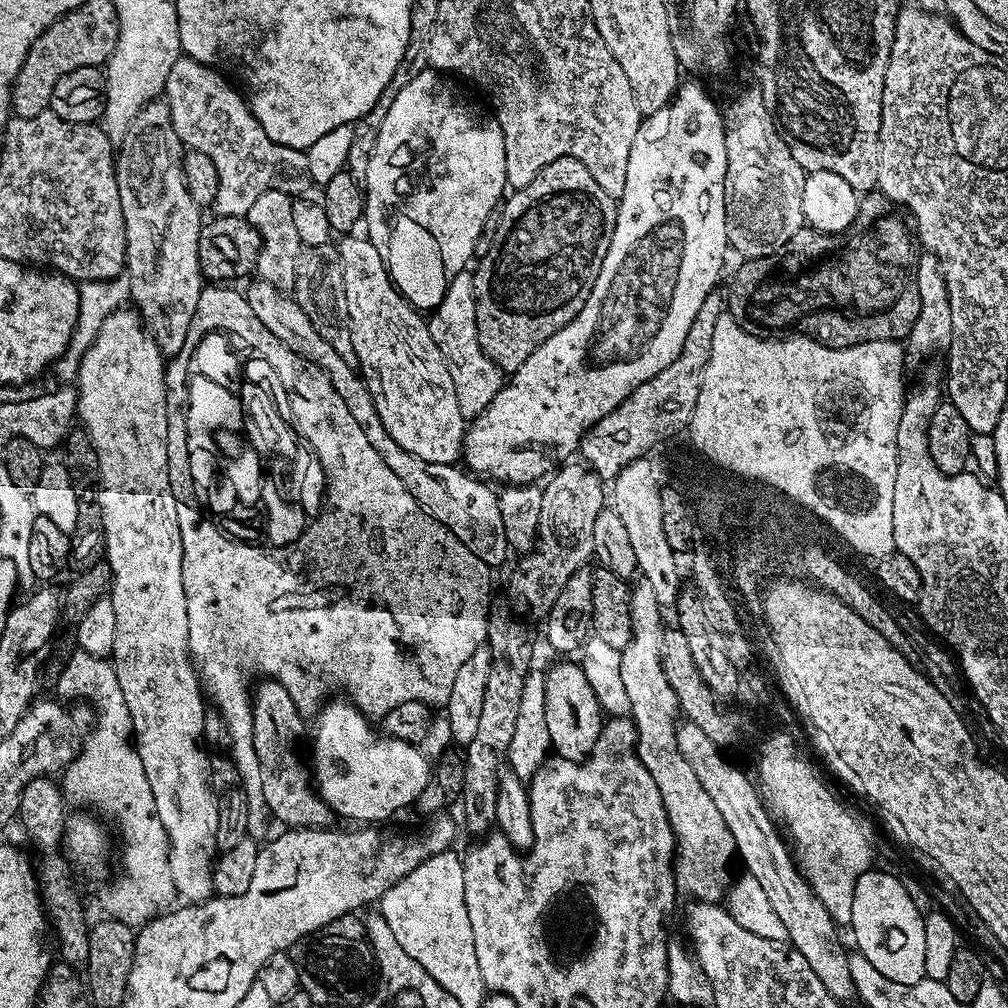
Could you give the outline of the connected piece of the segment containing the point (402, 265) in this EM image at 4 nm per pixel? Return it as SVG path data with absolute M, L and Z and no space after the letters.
M425 70L398 90L398 98L394 98L380 123L378 142L362 181L362 224L368 227L366 238L379 248L397 290L417 310L438 307L448 283L469 267L475 242L482 234L488 216L497 211L508 183L506 146L498 122L494 118L488 117L487 120L479 116L475 106L467 104L448 80L451 79L447 75Z

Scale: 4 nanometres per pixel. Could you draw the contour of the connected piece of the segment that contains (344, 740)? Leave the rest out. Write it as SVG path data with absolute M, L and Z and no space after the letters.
M339 698L319 709L316 737L312 740L310 768L321 798L337 817L376 822L395 814L399 808L415 805L428 784L430 761L415 744L391 739L371 728L369 717L347 699Z

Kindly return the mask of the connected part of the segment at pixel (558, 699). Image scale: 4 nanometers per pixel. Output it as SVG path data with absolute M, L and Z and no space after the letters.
M579 663L556 664L545 671L546 723L550 730L551 751L567 760L581 761L591 754L600 737L602 709L586 682Z

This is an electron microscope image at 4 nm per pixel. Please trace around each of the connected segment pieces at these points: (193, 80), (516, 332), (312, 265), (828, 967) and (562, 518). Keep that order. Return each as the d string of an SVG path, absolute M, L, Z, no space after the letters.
M181 55L180 60L174 62L174 66L170 70L170 78L166 78L162 93L180 141L189 149L196 149L206 154L214 162L215 169L218 170L218 192L214 203L215 215L247 216L250 206L254 206L255 200L261 194L266 194L266 190L271 188L281 188L283 192L289 194L307 193L304 191L313 187L308 169L307 151L282 146L270 139L266 130L262 130L262 126L248 108L247 99L237 89L236 93L227 82L229 83L217 69L192 60L189 56Z
M572 156L550 162L530 186L515 189L511 195L503 201L490 252L475 265L477 268L474 268L472 278L478 342L486 358L493 360L505 374L516 372L518 366L522 366L522 362L546 342L546 338L558 334L558 330L582 310L586 298L590 298L594 290L602 258L606 258L610 238L616 229L617 206L614 197L594 182L594 174Z
M333 243L301 249L292 294L310 322L314 322L314 330L318 330L318 334L322 334L322 338L326 338L326 342L330 342L330 346L342 354L342 358L355 361L350 314L346 306L346 282L342 282L339 249Z
M684 722L676 729L678 738L678 750L694 766L694 774L698 774L698 782L702 782L702 788L718 806L718 812L722 814L722 820L734 834L736 851L739 863L744 863L743 871L753 876L762 886L770 901L772 909L778 914L778 919L786 926L788 935L787 943L810 962L810 970L822 978L822 986L830 990L835 1000L847 1002L853 999L854 989L850 978L849 949L844 949L836 939L839 938L841 929L835 920L822 906L822 902L814 894L814 890L808 884L808 879L800 871L785 837L778 829L777 821L768 811L757 785L748 781L748 776L740 768L735 768L721 749L696 724Z
M576 462L561 465L545 481L537 504L537 540L531 552L520 558L508 584L511 603L540 616L547 615L571 574L585 567L595 555L594 521L606 506L606 488L600 476L581 463L572 463Z

